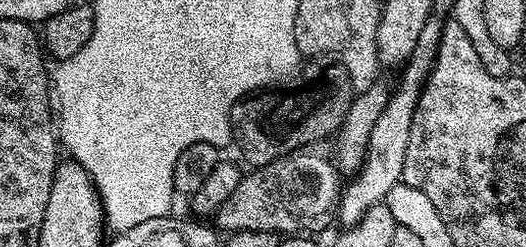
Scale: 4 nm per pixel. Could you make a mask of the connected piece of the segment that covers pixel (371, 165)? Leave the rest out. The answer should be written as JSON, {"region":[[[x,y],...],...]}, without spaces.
{"region":[[[430,18],[423,26],[423,34],[419,34],[419,42],[415,42],[415,50],[409,55],[409,59],[403,65],[405,73],[401,76],[401,85],[385,101],[385,109],[383,114],[375,122],[375,126],[371,126],[371,138],[367,142],[367,150],[365,151],[365,160],[361,164],[360,170],[352,177],[353,180],[349,185],[347,183],[340,189],[340,197],[336,204],[336,219],[342,220],[342,225],[350,226],[360,222],[365,214],[376,204],[382,203],[387,194],[387,190],[391,190],[391,186],[402,183],[401,175],[403,174],[403,162],[407,158],[407,142],[410,134],[415,130],[415,117],[417,114],[417,103],[421,100],[421,90],[425,87],[425,81],[429,78],[429,71],[433,68],[433,62],[437,59],[437,47],[441,41],[442,21],[437,18]]]}

